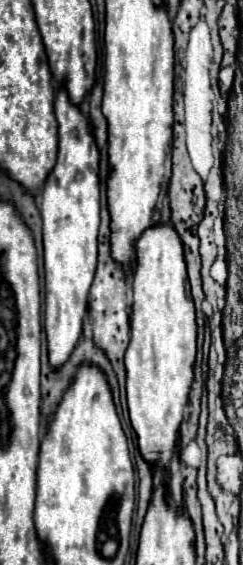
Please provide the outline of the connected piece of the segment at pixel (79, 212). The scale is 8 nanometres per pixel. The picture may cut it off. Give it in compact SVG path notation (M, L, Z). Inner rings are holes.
M60 90L54 104L56 122L58 122L58 162L50 172L44 192L42 192L42 232L44 232L44 280L46 280L46 308L44 308L44 332L48 342L48 360L52 368L60 368L68 362L76 342L82 336L84 314L88 310L88 290L96 272L96 238L100 226L100 180L98 180L98 164L100 152L96 140L92 136L90 122L82 116L80 108L70 104L66 90Z

